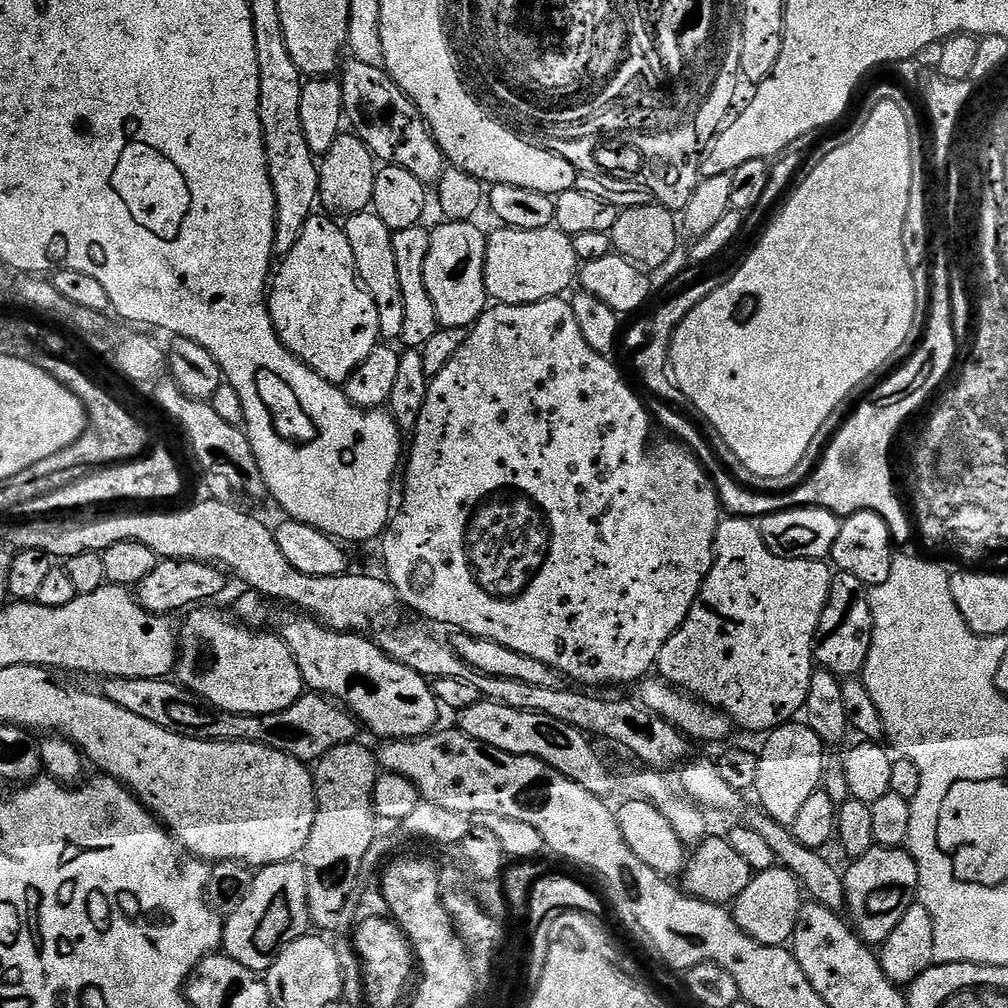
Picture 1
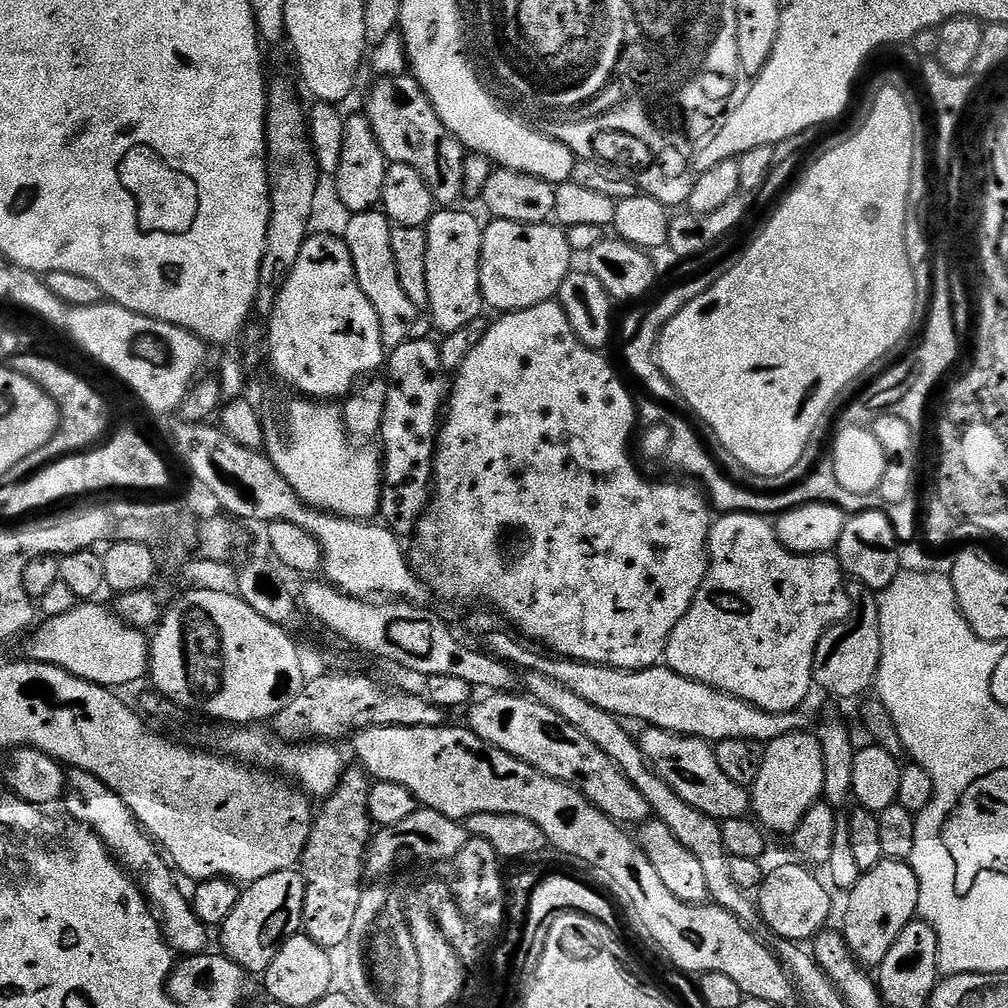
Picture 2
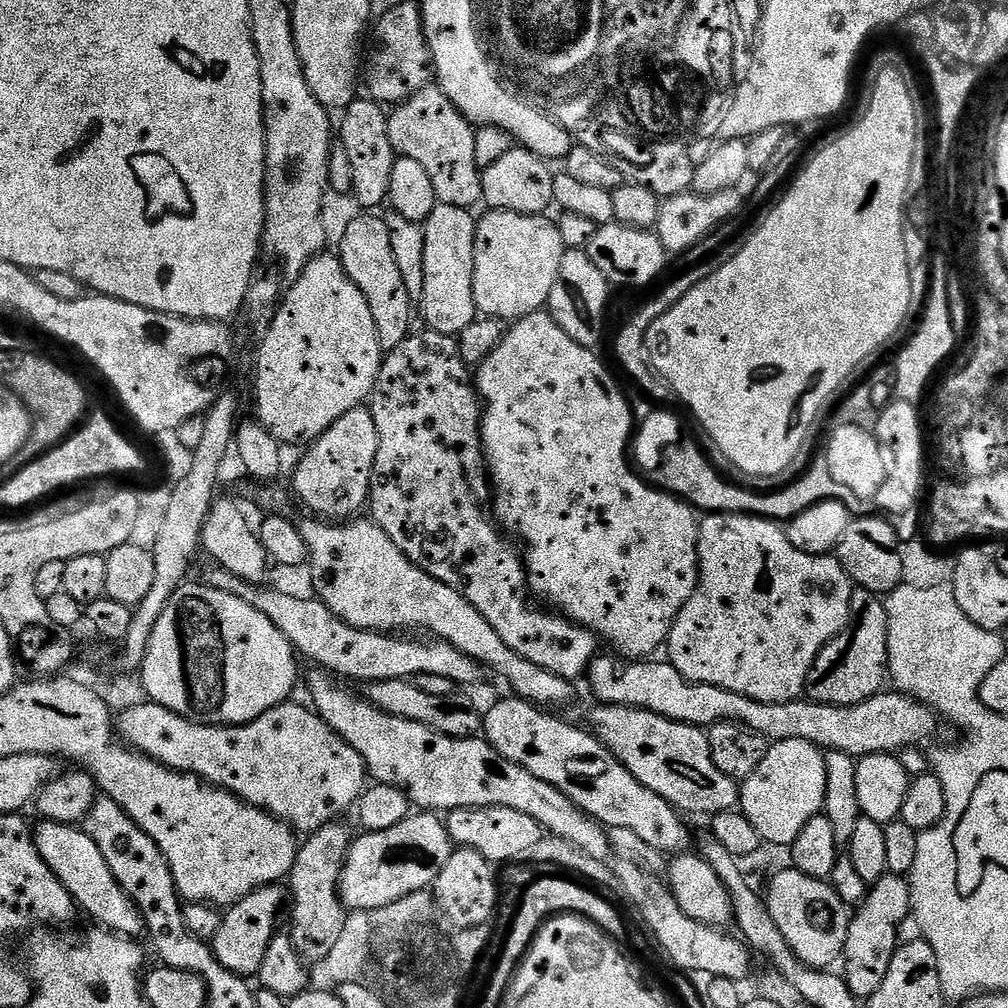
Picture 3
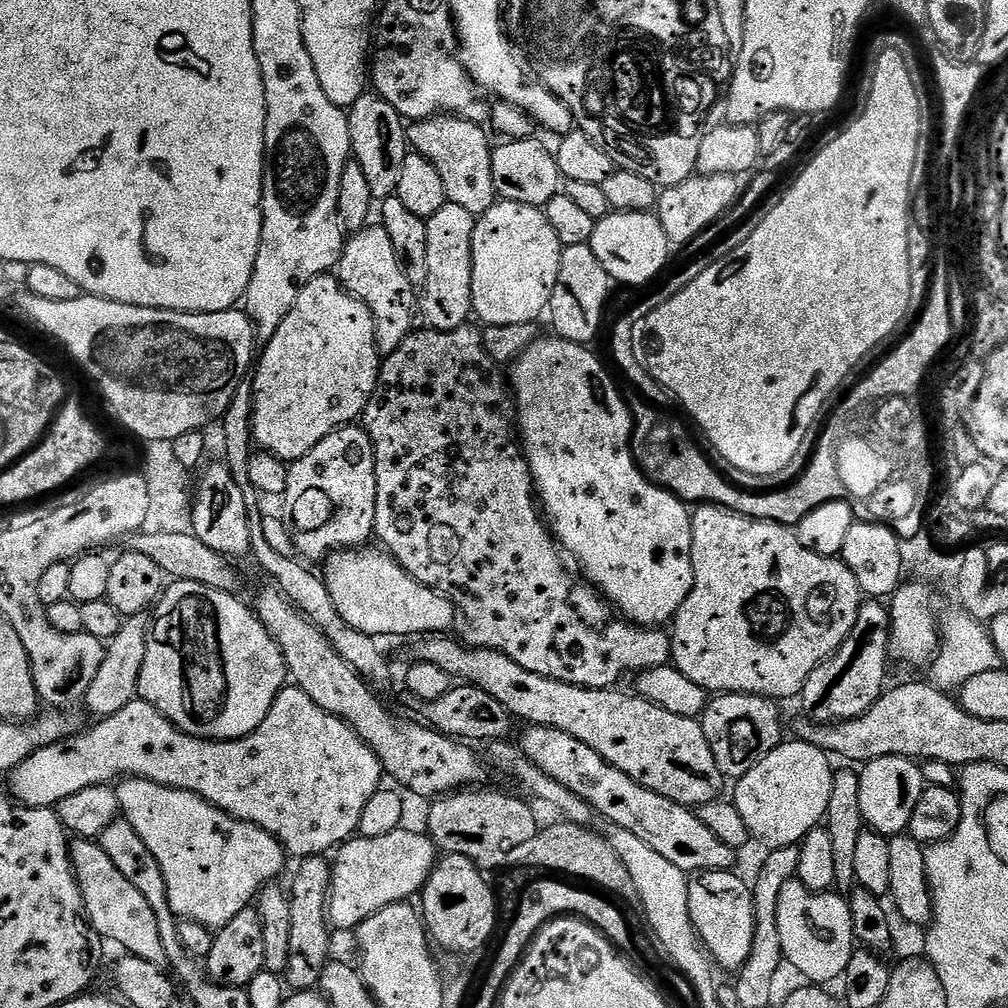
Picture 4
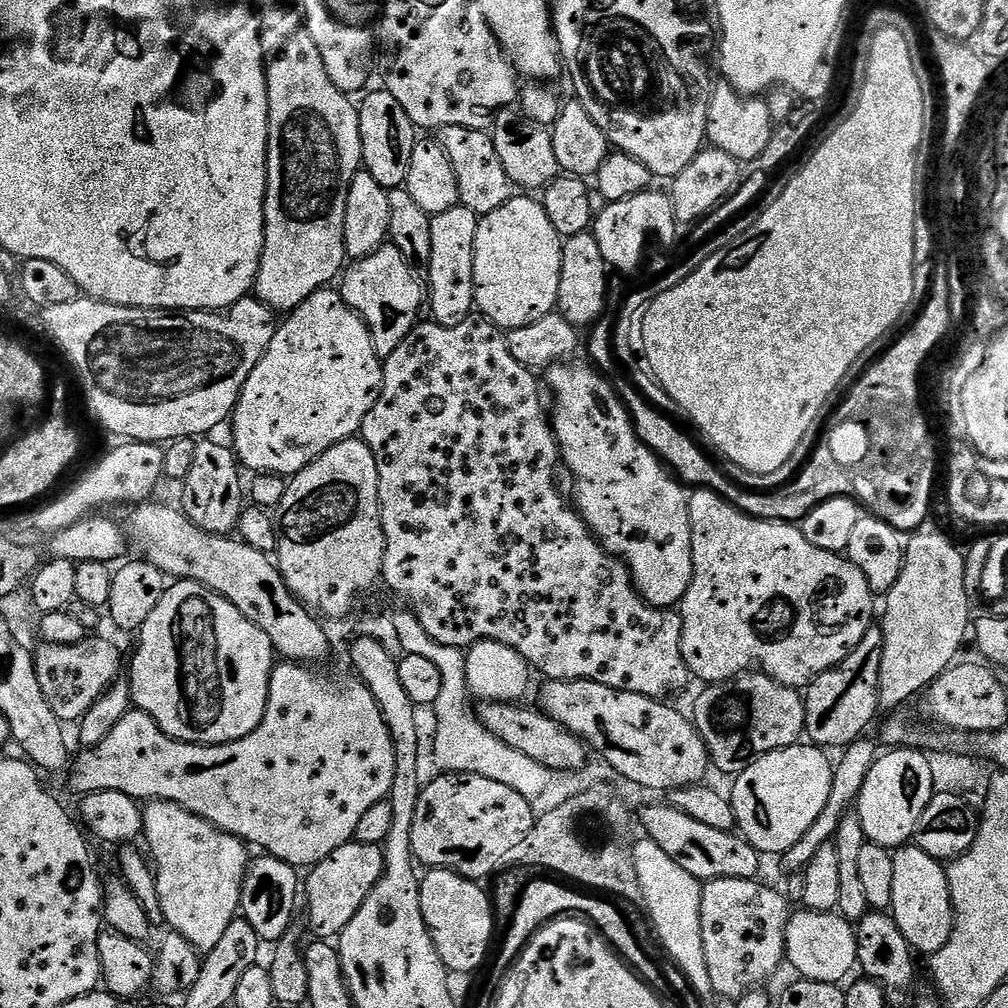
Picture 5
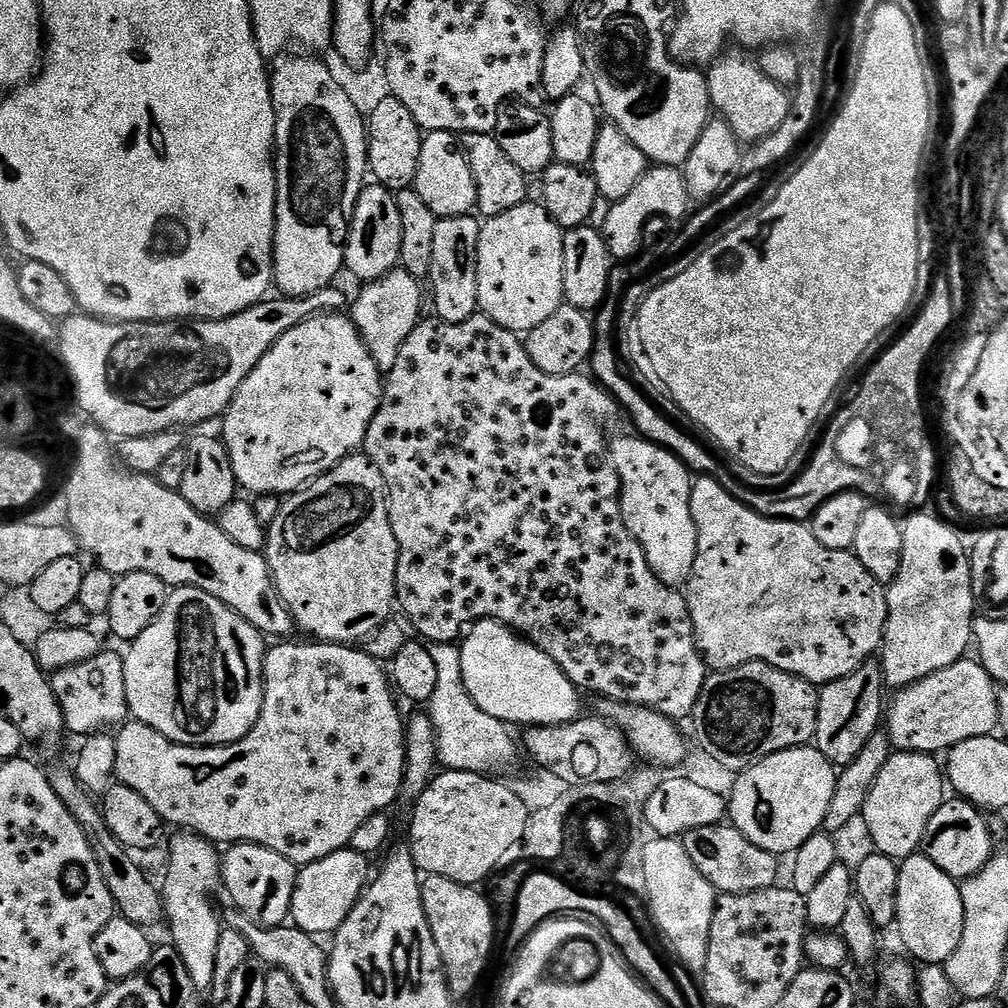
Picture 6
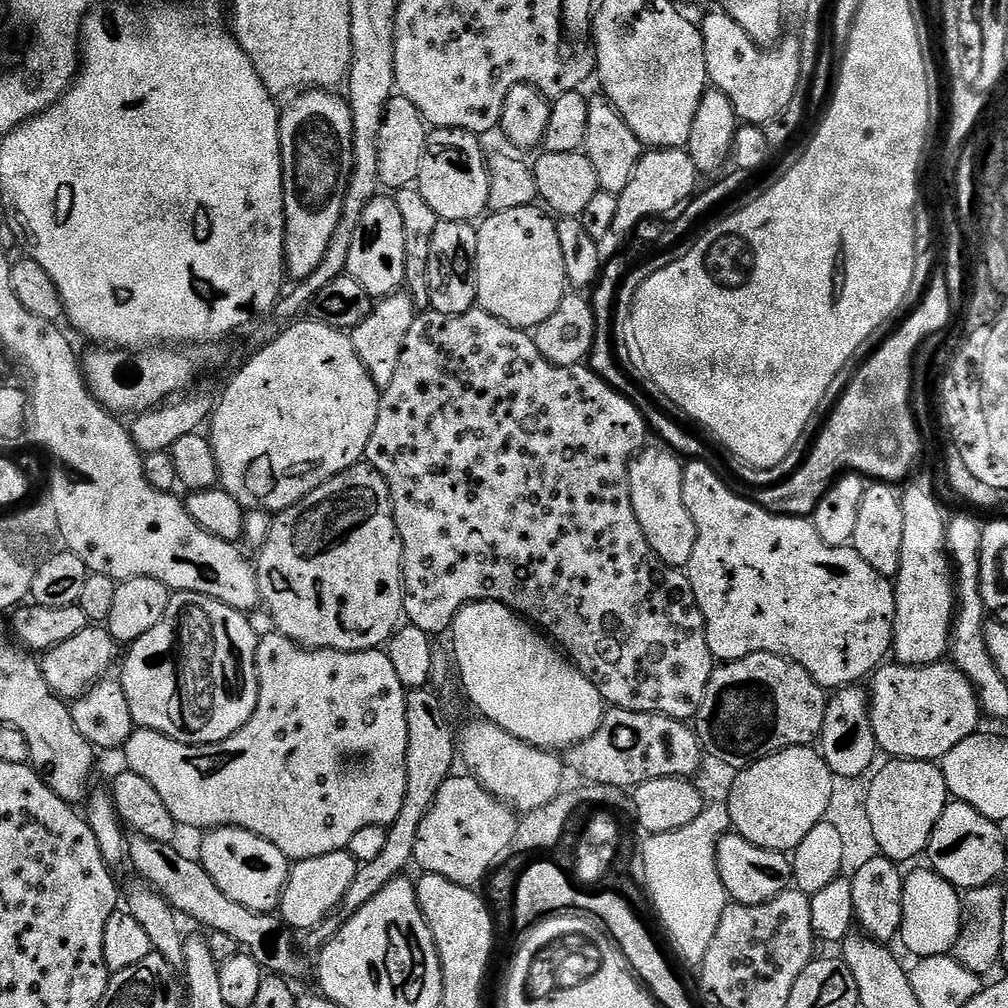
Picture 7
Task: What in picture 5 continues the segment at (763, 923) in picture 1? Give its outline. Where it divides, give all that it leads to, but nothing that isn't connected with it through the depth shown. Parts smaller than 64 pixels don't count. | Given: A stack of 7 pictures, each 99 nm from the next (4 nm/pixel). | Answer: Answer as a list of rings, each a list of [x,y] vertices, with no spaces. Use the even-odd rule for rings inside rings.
[[[805,908],[795,911],[787,924],[787,946],[785,948],[787,963],[797,971],[796,974],[805,980],[826,982],[827,984],[843,983],[852,970],[857,969],[857,938],[853,923],[836,912],[816,912]]]

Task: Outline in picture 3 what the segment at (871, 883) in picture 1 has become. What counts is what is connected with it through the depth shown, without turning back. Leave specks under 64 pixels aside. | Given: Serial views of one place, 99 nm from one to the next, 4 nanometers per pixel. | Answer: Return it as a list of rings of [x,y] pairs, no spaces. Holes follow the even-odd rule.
[[[889,874],[871,885],[863,904],[855,909],[849,922],[844,953],[842,955],[842,975],[846,986],[863,1002],[873,996],[890,970],[890,958],[894,958],[901,943],[900,927],[904,919],[909,919],[912,910],[912,889],[909,881],[900,874]]]

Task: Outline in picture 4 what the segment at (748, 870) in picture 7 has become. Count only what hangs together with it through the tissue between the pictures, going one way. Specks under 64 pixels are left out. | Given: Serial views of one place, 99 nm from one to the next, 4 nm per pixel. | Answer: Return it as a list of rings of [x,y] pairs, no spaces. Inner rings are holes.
[[[534,724],[523,729],[524,737],[518,740],[518,747],[538,770],[542,770],[554,782],[562,782],[566,790],[578,794],[592,807],[593,813],[600,812],[609,824],[622,826],[622,830],[630,830],[646,846],[658,850],[662,858],[674,862],[678,870],[695,874],[697,872],[722,872],[733,867],[738,856],[737,849],[726,846],[722,838],[714,838],[707,826],[702,826],[699,815],[691,807],[684,807],[678,802],[670,801],[654,790],[648,790],[634,778],[622,774],[612,764],[606,763],[598,753],[590,750],[586,742],[578,742],[570,734],[562,730],[544,728]]]

